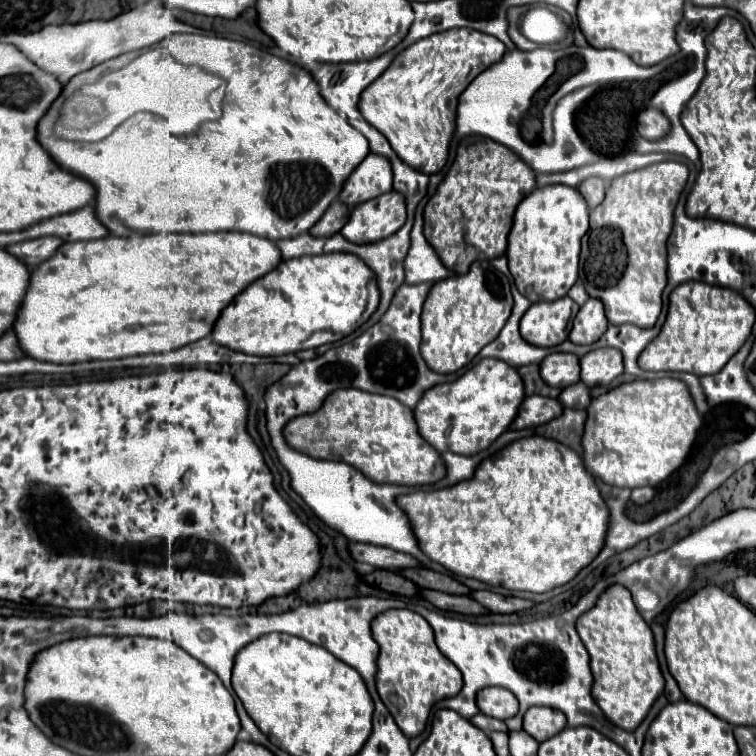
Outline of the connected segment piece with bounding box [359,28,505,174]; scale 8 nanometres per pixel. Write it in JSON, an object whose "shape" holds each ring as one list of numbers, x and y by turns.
{"shape":[[457,28,449,32,439,32,433,36,427,36,409,48,405,48,389,66,389,70,377,78,361,96,359,110,373,124,379,132,385,134,391,148,401,156,403,162,417,168,423,174,435,174,443,170,449,158,449,142,455,132,455,118,457,118,457,104,459,96,467,88,469,82,473,82,483,70,487,70,491,64,499,62,505,54,505,44,489,34,481,34,477,30]]}

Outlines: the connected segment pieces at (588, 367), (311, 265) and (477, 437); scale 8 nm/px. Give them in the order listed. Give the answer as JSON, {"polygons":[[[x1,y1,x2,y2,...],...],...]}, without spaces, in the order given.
{"polygons":[[[599,348,581,358,581,380,589,388,607,386,619,374,623,374,623,356,615,348]],[[323,254,283,260,277,270,243,290,215,322,213,340,255,356,281,356,337,342,377,310,381,292,373,270,353,254]],[[483,358,459,380,439,384,423,394,415,412,419,434,439,452,473,456,489,448,515,420,525,398,525,386,517,368,497,358]]]}

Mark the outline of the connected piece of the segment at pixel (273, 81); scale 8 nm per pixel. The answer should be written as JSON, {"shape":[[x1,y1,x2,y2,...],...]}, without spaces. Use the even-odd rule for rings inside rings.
{"shape":[[173,34,173,36,169,36,169,38,165,38,161,44,157,44,157,46,163,46,163,48,155,48,155,50,147,50,147,52,143,52,141,56,137,56,137,84,145,84,143,88,147,88,145,92,155,92,155,94,151,94,151,96,147,96,147,102,151,104,151,108,153,110,143,110,143,114,135,114,135,116,131,116,127,122,123,122,111,136,107,136,105,140,101,140,101,142,71,142,71,140,61,140,61,138,53,138,53,134,49,132,49,114,59,114,59,110,61,110,61,104,71,96,71,92,75,90,75,88,79,88,81,84,93,84,95,82,95,68,91,68,89,72,83,72,83,74,79,74,79,76,75,76,67,86,65,86,65,90,63,90,63,94,59,96,59,100,49,108,49,112,41,118,41,122,39,122,39,126,37,126,37,138,39,138,39,142,45,146,45,150,53,156,53,160,57,160,57,164,61,164,65,170,69,170,69,172,73,172,73,174,77,174,77,176,81,176,81,178,85,178,85,180,89,180,95,188,97,188,97,198,95,198,95,212,97,212,97,218,101,220,101,224,113,234,113,236,131,236,131,234,193,234,193,233,174,233,174,232,219,232,219,230,237,230,237,232,249,232,249,234,255,234,255,236,261,236,261,238,269,238,269,240,283,240,283,238,293,238,293,236,299,236,299,234,303,234,303,232,309,232,309,228,323,216,323,212,329,208,329,204,339,196,339,192,341,192,341,188,343,188,343,182,347,180,347,176,363,162,363,158,369,154,369,142,365,140,365,136,361,134,361,132,357,132,345,118,341,118,337,112,333,112,333,108,329,108,329,104,325,104,325,98,321,96,321,92,319,92,319,88,317,88,317,82,315,82,315,78,311,76,311,72,307,72,305,68,301,68,301,66,297,66,297,64,293,64,293,62,287,62,287,60,283,60,283,58,279,58,279,56,273,56,273,54,269,54,269,52,263,52,263,58,261,58,261,50,259,48,255,48,255,46,251,46,251,44,245,44,245,42,239,42,239,40,229,40,229,38,217,38,217,36,203,36,203,34],[213,104,221,104,221,118,219,120,213,120,213,122,209,122,209,124,203,124,201,126,201,132,197,132,197,136,173,136,171,132,167,132,165,128,163,128,163,124,161,124,161,118,159,116,163,116,165,120,173,120,173,116,181,116,181,112,185,112,185,116,193,116,193,112,201,112,201,108,213,108]]}

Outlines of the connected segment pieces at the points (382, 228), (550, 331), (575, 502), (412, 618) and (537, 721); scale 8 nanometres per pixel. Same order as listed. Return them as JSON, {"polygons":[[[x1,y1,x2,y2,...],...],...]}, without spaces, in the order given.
{"polygons":[[[391,190,365,204,357,204,341,234,355,244,369,244,395,234,405,224,405,198]],[[569,296,557,302,535,302,521,318,521,336,533,344,551,348,567,340,567,324,573,314,573,300]],[[539,436,539,444,537,444,535,438,521,438,521,440,513,442,509,448,485,458,479,464,479,468,477,468,477,472,471,480,463,480,455,486,441,488,441,490,413,492,413,494,407,494,407,496,399,496,397,504,409,516,413,532,419,540,419,546,431,560,443,564,447,570,451,570,455,574,461,574,461,576,467,576,467,578,477,578,477,580,487,582,491,586,503,586,503,588,509,588,509,590,525,590,525,592,547,592,547,590,553,590,557,586,563,586,563,584,571,582,579,574,579,570,589,566,595,560,595,556,603,550,607,530,609,530,609,508,607,508,607,504,605,504,597,484,595,484,595,478,585,470,583,458,575,450,567,448,565,444,553,442,553,440,543,438,543,436]],[[385,610,373,620,371,628,381,648,377,660,377,692,401,732,407,738,419,736,425,730,433,704,461,692,463,676,455,664,441,654,435,644,433,628,421,614,411,610]],[[529,708,523,716,523,730,531,734,537,742,553,738,567,726,565,714,553,708]]]}

